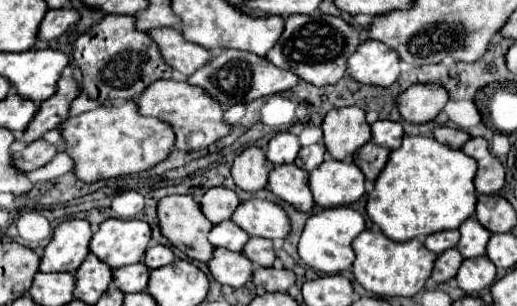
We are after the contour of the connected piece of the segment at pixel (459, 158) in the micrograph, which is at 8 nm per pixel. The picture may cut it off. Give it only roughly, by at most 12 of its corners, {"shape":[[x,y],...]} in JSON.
{"shape":[[405,137],[367,195],[391,241],[475,213],[477,161]]}

